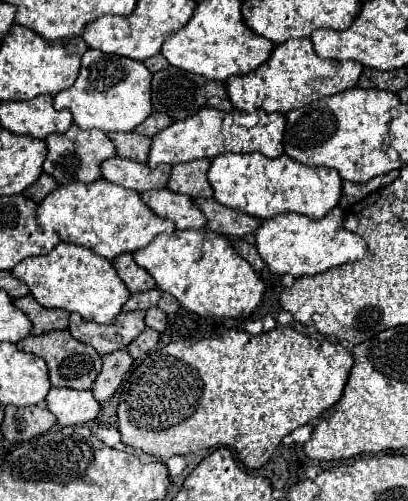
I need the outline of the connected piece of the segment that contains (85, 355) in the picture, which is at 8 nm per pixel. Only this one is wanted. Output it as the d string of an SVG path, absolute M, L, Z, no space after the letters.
M52 330L52 332L40 334L40 336L28 336L28 338L20 340L16 346L24 352L36 354L46 360L48 370L50 370L50 382L54 388L66 386L66 388L74 388L74 390L90 390L94 380L98 378L98 372L102 370L100 354L92 346L74 340L70 330Z

